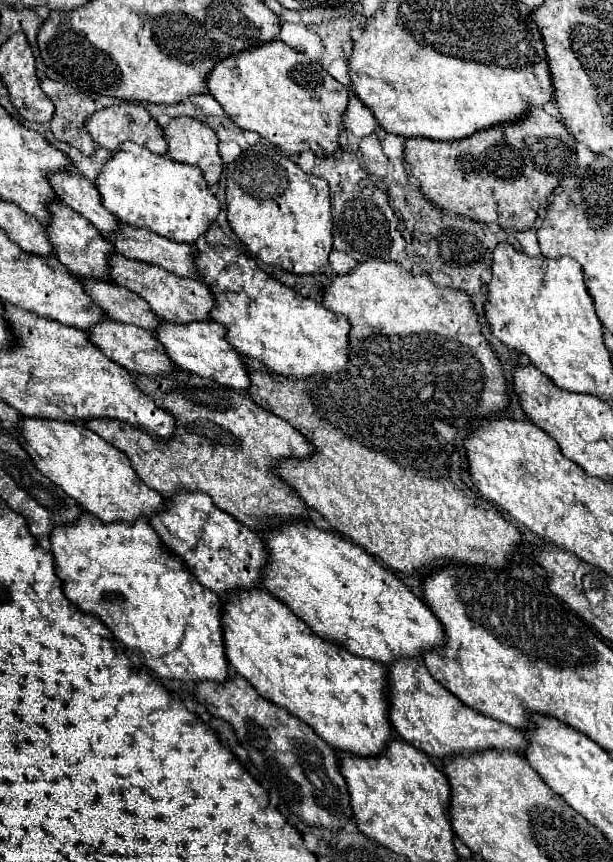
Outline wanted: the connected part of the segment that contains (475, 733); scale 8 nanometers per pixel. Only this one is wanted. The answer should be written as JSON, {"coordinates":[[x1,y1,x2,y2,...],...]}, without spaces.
{"coordinates":[[399,659,387,669,387,673,391,681,391,725,403,741,427,753,429,757,453,759,491,749,515,751,519,755,525,755,529,741,521,731,513,729,507,723,485,717,461,703,453,693,449,693,441,683,437,683,429,675,423,659]]}

